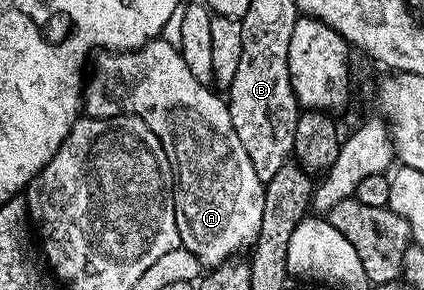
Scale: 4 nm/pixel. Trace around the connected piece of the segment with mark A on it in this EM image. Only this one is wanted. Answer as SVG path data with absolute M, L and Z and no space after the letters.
M156 39L134 51L100 52L90 66L89 76L83 86L83 109L88 117L135 114L165 138L175 164L175 209L179 243L203 266L218 266L224 261L238 258L242 249L247 251L252 248L261 230L265 182L257 175L245 147L241 145L241 139L237 139L226 100L214 88L201 84L194 77L176 46Z

